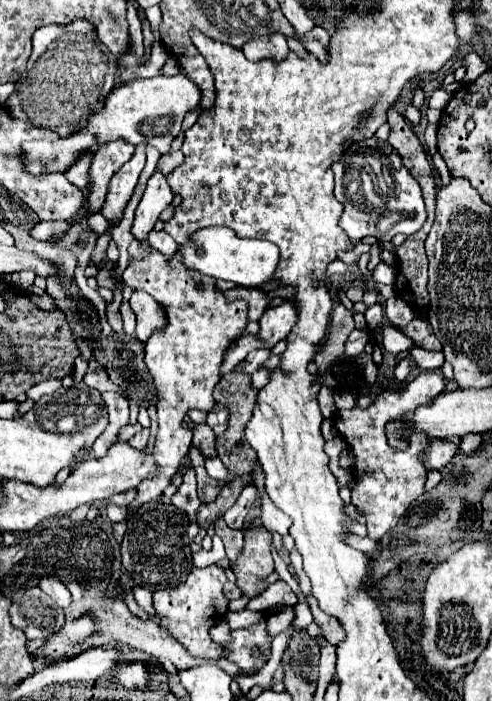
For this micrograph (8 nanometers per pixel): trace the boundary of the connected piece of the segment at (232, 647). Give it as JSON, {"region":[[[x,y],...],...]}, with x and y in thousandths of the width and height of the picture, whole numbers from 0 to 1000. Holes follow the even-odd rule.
{"region":[[[541,883],[520,892],[467,900],[467,914],[451,917],[451,934],[484,949],[488,963],[512,963],[528,957],[549,937],[549,906],[541,897]],[[528,926],[528,937],[516,937],[512,929]]]}

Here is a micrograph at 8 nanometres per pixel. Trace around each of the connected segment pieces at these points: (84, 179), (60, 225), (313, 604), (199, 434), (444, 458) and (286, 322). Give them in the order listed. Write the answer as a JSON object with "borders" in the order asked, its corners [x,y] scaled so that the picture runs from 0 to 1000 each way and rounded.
{"borders":[[[[171,218],[130,250],[138,252],[138,258],[146,258],[154,267],[175,270],[179,267],[179,238],[187,230],[187,218]]],[[[81,315],[61,327],[61,335],[77,344],[93,344],[102,335],[138,330],[138,324],[142,324],[142,318],[134,318],[134,315]]],[[[632,847],[624,850],[624,857],[638,879],[638,887],[654,897],[667,916],[683,920],[683,917],[699,914],[703,903],[699,903],[691,889],[683,889],[683,883],[675,883],[673,879],[654,872],[646,864],[644,856]]],[[[407,603],[407,606],[394,609],[394,638],[402,638],[415,652],[435,652],[439,649],[435,615],[419,603]]],[[[911,623],[911,626],[878,629],[874,641],[862,641],[862,646],[858,646],[862,666],[870,672],[878,672],[878,669],[898,672],[919,658],[919,652],[927,649],[931,632],[935,632],[935,623]]],[[[577,429],[573,435],[545,441],[528,452],[524,461],[528,461],[524,484],[537,486],[537,498],[553,498],[565,486],[581,484],[581,478],[598,466],[598,461],[602,461],[602,438],[598,438],[593,429]]]]}

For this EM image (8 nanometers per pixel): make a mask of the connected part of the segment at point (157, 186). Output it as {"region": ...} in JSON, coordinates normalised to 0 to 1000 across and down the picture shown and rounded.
{"region":[[[313,247],[305,255],[301,255],[301,264],[297,264],[297,272],[293,272],[293,281],[276,298],[276,310],[272,310],[272,318],[268,318],[268,335],[276,344],[293,344],[301,341],[301,332],[309,330],[321,307],[329,304],[329,298],[341,295],[341,290],[354,284],[350,272],[346,272],[346,264],[337,261],[337,252],[329,247]]]}

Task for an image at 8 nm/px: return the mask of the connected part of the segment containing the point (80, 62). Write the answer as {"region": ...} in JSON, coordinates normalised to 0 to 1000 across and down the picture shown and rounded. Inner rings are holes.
{"region":[[[159,27],[146,36],[98,36],[69,47],[65,76],[57,81],[53,101],[41,107],[28,133],[8,147],[8,155],[24,161],[33,170],[53,170],[65,178],[85,178],[114,187],[122,195],[142,195],[163,187],[179,164],[207,153],[211,107],[220,101],[220,90],[232,81],[211,70],[203,70],[199,50],[191,39]],[[77,164],[89,164],[85,170]]]}

